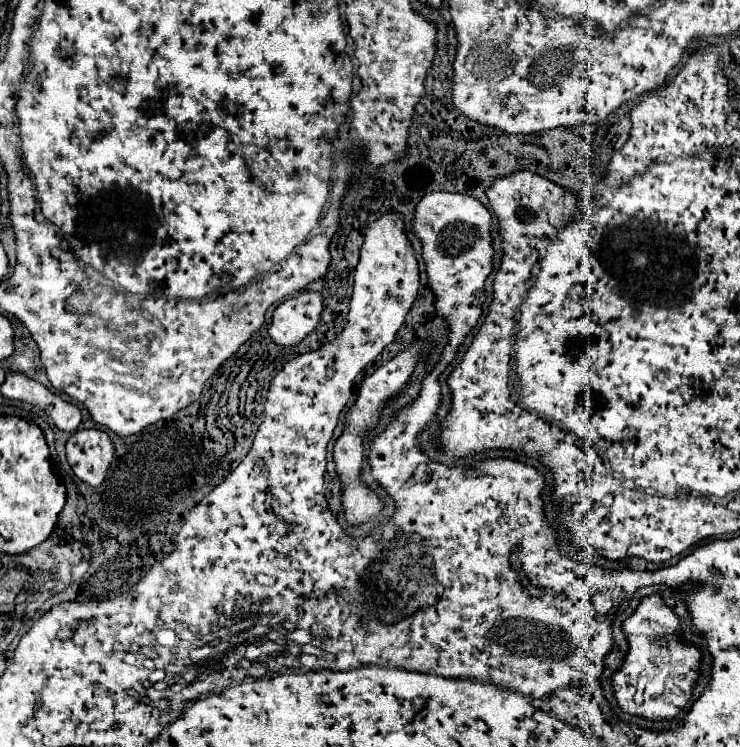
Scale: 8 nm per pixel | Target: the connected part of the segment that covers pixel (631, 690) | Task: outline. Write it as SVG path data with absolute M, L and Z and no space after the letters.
M649 595L637 611L623 623L623 633L629 641L629 653L623 659L623 669L613 675L613 687L619 707L649 721L673 719L691 699L691 685L697 681L701 651L687 645L677 635L679 617L665 607L659 595Z

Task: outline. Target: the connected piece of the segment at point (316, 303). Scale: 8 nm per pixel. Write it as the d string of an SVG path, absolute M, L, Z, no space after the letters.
M301 293L283 301L273 313L269 337L279 347L295 347L317 327L321 311L323 297L319 293Z

